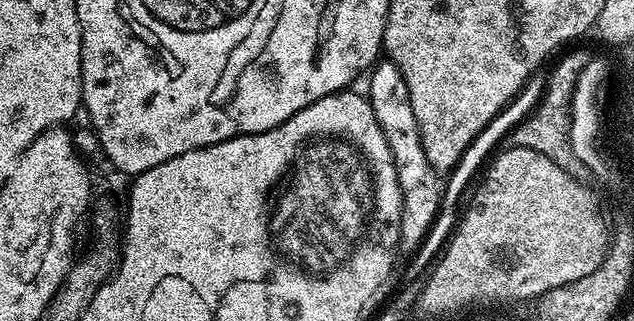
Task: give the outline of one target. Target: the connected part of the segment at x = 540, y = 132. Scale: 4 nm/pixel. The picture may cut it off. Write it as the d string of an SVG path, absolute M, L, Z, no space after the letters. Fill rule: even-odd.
M577 48L567 53L555 66L552 72L546 77L547 86L539 105L535 111L526 117L522 123L514 127L504 137L504 147L511 149L529 149L535 153L541 153L555 162L565 173L571 174L573 178L581 183L586 183L589 178L589 171L574 150L569 141L571 130L571 104L576 90L579 76L585 66L593 57L592 51L585 48Z

